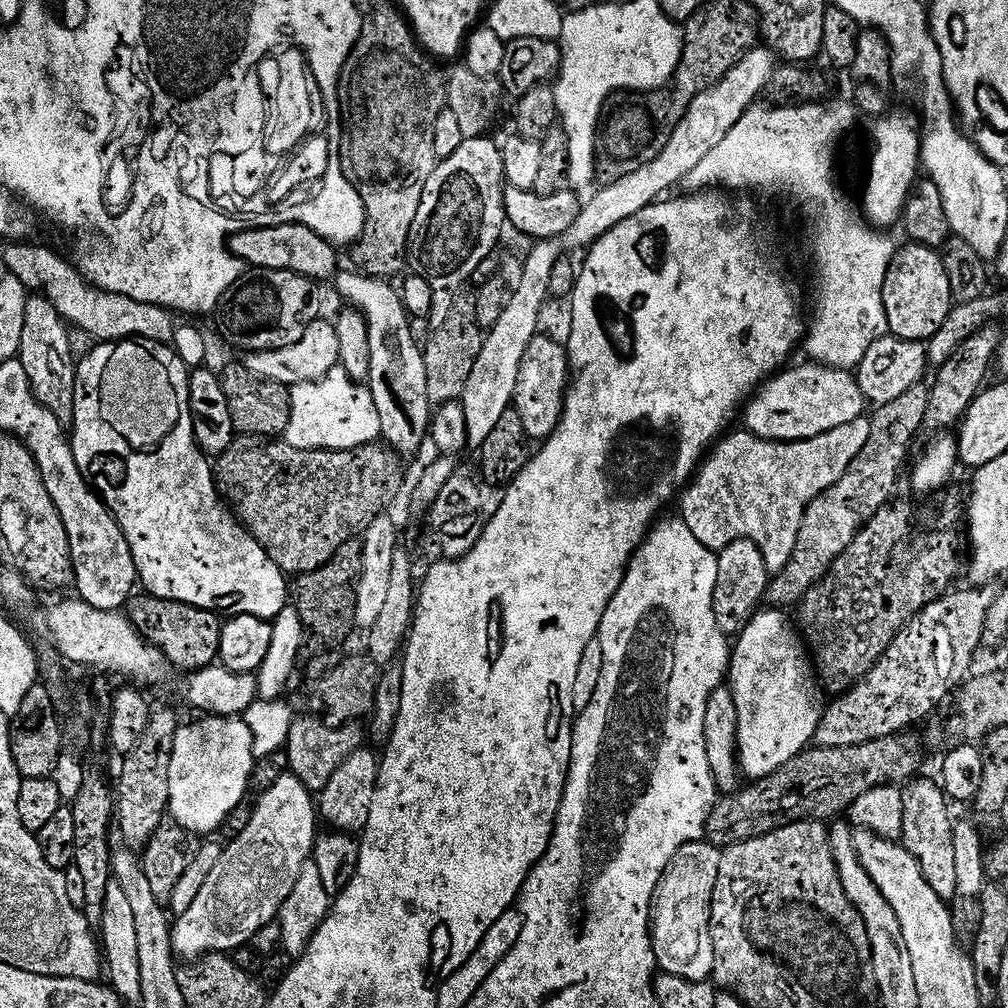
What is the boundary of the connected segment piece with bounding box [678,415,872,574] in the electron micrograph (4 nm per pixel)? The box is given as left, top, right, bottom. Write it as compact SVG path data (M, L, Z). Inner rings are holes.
M867 415L860 416L857 420L848 418L838 426L838 430L830 430L818 438L799 440L793 444L760 440L747 430L739 431L733 436L725 435L705 455L696 475L679 497L679 519L703 548L711 549L717 554L736 540L749 540L756 544L764 559L765 567L769 573L775 574L783 570L786 562L790 562L794 554L794 546L798 542L798 530L802 526L802 518L810 502L814 502L814 498L830 490L830 486L834 486L834 482L838 482L838 478L846 474L850 462L854 462L862 446L866 446L872 433L872 422ZM748 504L760 504L764 512L748 512Z

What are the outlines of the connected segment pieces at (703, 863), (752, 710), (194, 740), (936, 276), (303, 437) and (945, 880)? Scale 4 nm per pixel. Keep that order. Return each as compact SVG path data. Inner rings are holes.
M707 842L684 844L660 875L651 906L651 938L661 973L704 982L714 970L711 945L712 891L718 878L721 849Z
M757 611L744 629L735 637L734 647L730 652L727 683L732 691L736 714L736 751L738 768L753 781L763 780L771 772L776 772L783 764L805 751L816 739L816 727L820 725L822 703L816 697L818 680L810 663L809 653L801 637L788 629L783 611Z
M204 718L201 724L189 728L180 726L173 738L172 750L167 757L169 768L169 800L167 811L171 819L186 832L212 832L224 824L224 819L239 806L248 792L248 779L252 776L252 735L247 725L239 719Z
M911 242L905 243L905 245L905 248L903 245L897 251L895 258L890 262L888 273L884 279L884 289L882 290L884 322L887 331L898 340L927 342L936 333L938 326L942 326L942 322L946 322L949 312L954 307L951 296L951 284L954 280L944 269L944 264L940 261L941 253L937 249Z
M331 374L311 384L298 384L291 389L290 394L292 404L288 408L289 424L282 440L304 452L300 454L351 452L353 448L361 448L363 444L381 439L372 393L352 383L345 375Z
M922 780L909 783L902 793L903 818L901 845L917 860L921 874L928 882L930 891L936 893L944 902L954 898L956 890L956 871L953 848L953 819L950 820L947 797L936 785Z

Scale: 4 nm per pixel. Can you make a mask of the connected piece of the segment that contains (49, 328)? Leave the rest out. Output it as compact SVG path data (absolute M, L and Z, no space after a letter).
M32 294L22 304L24 320L21 324L21 346L18 358L26 366L26 378L30 378L36 401L49 408L61 422L71 421L65 407L75 390L77 361L72 361L72 340L68 337L69 325L65 323L55 306L43 294Z

